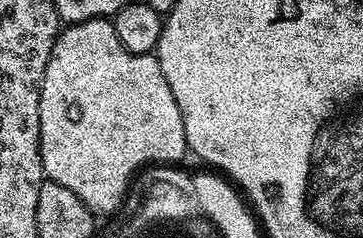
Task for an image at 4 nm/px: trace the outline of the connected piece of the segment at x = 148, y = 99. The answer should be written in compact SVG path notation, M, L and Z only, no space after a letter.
M110 18L64 26L51 50L39 90L39 152L44 176L77 193L90 211L100 216L118 209L131 174L142 163L175 163L182 155L186 156L181 109L173 101L173 89L169 89L165 73L161 73L158 58L154 54L128 53Z

